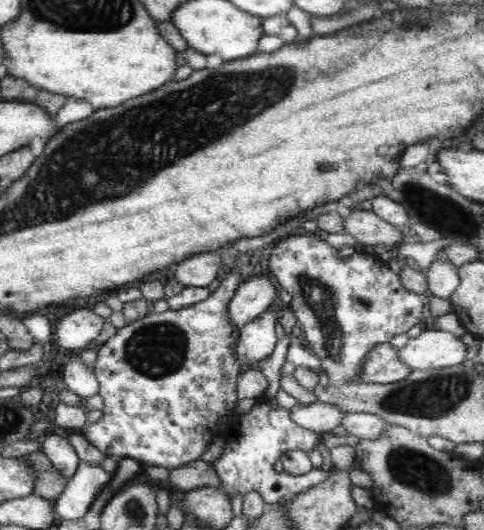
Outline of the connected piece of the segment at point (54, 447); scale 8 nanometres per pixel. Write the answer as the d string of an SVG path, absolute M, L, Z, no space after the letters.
M49 435L42 441L42 451L40 452L48 458L52 468L56 468L62 476L70 479L78 467L78 455L76 451L66 442L66 438L58 435Z

